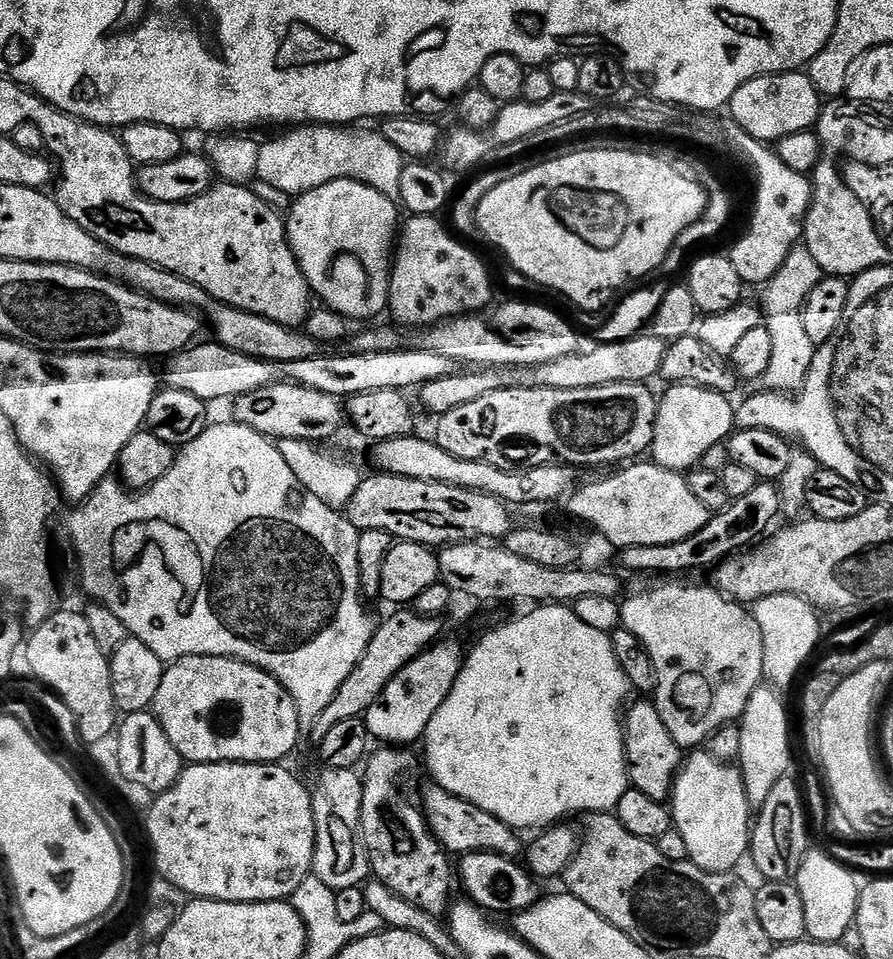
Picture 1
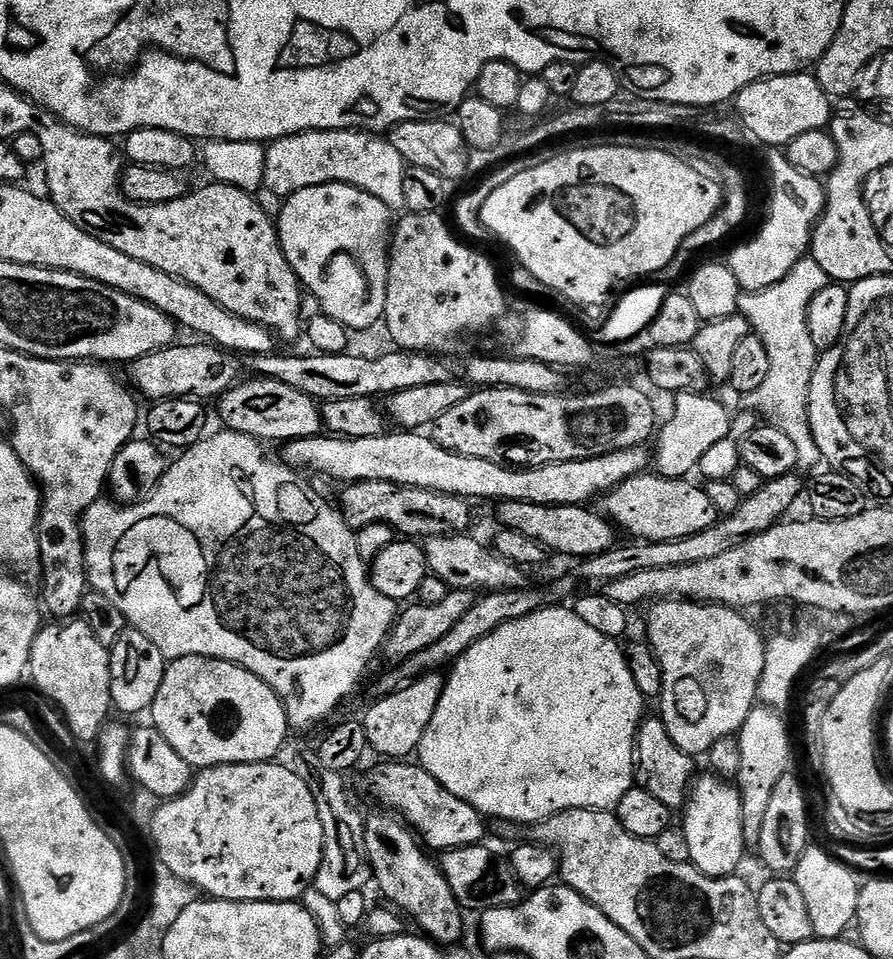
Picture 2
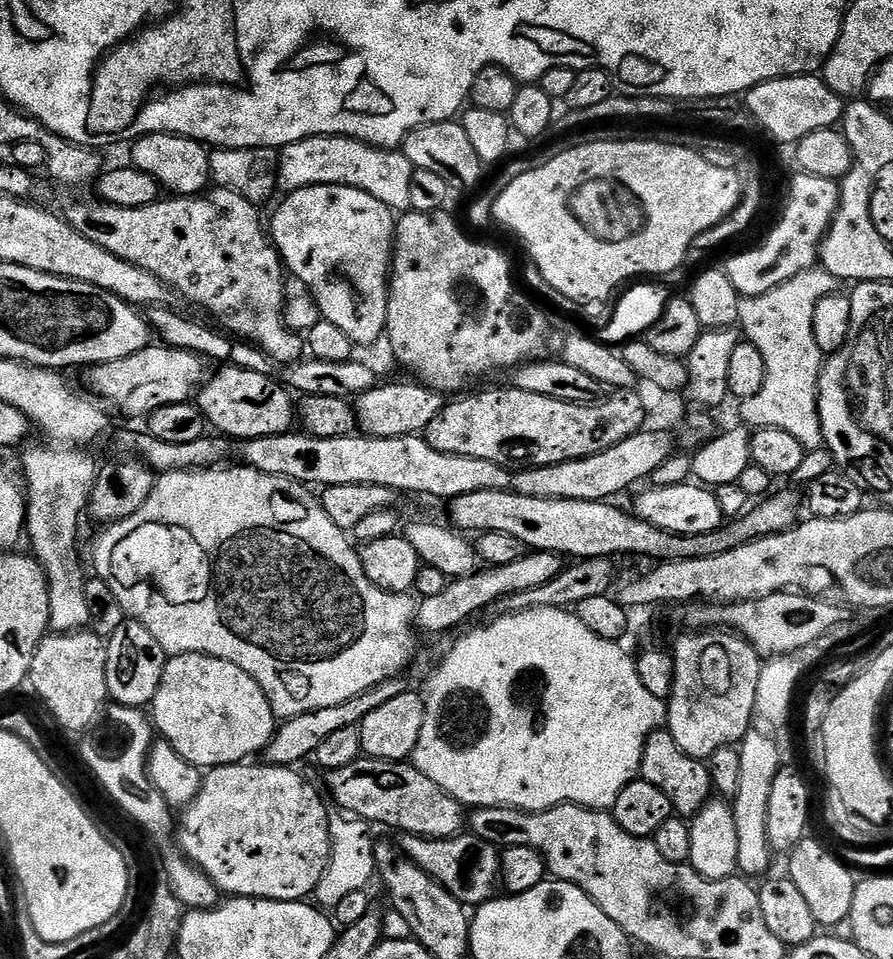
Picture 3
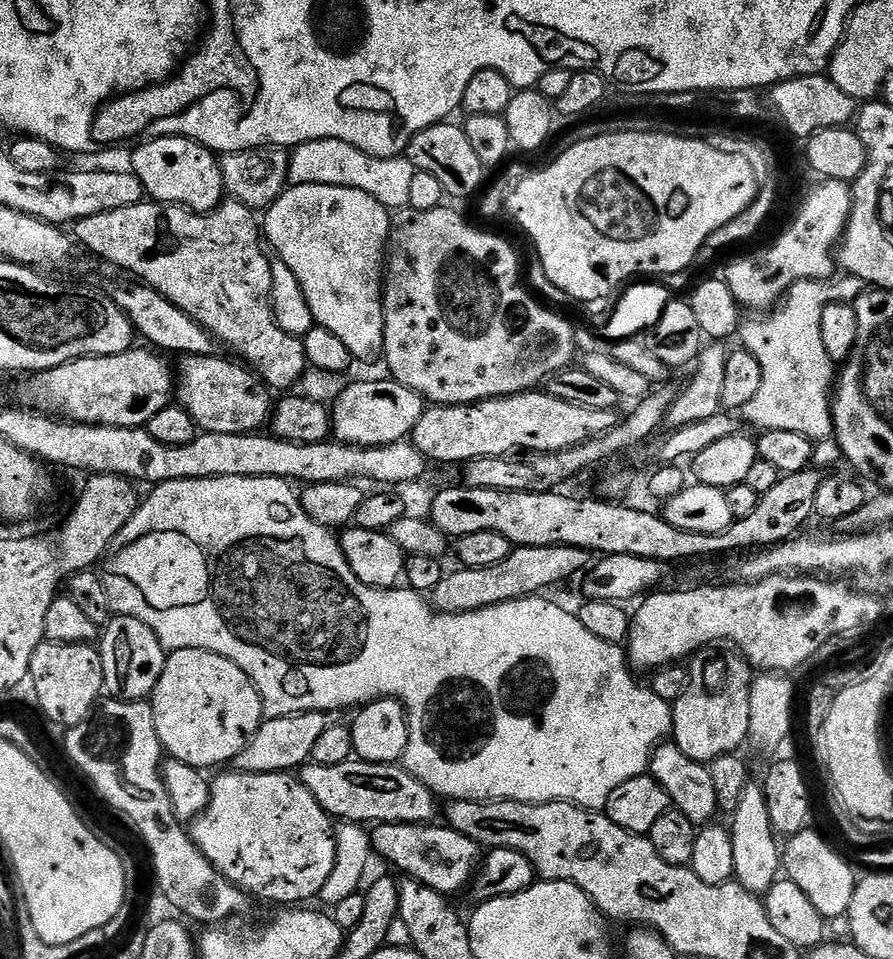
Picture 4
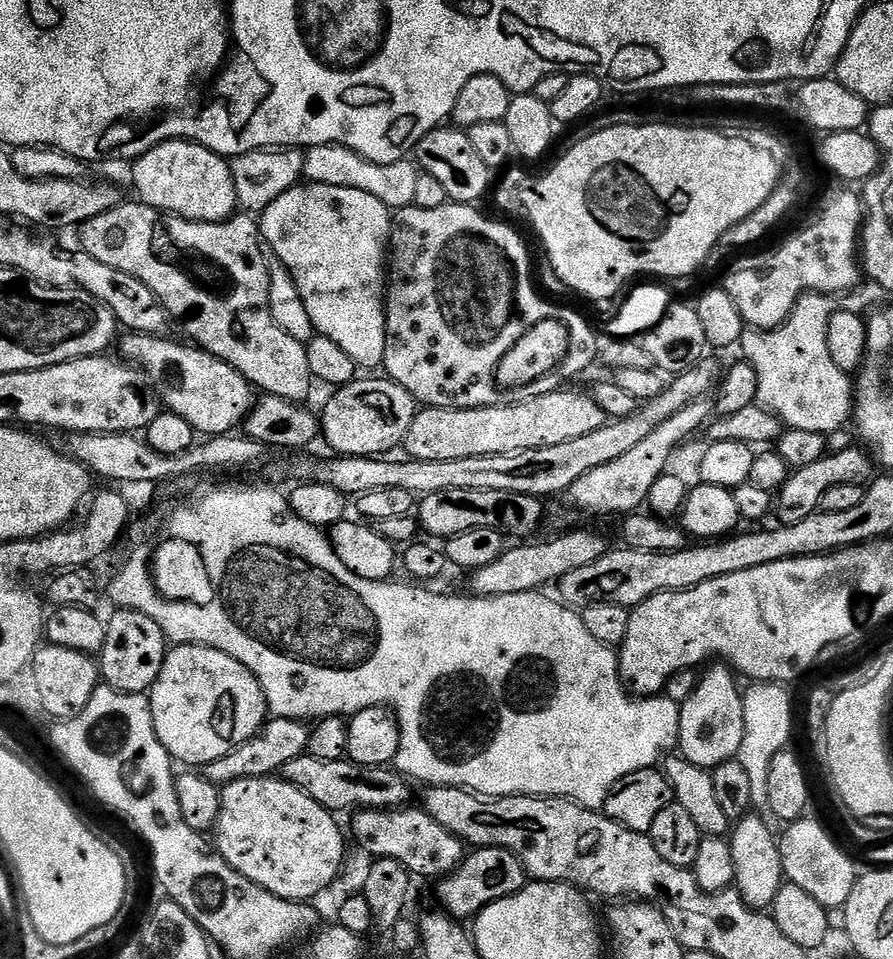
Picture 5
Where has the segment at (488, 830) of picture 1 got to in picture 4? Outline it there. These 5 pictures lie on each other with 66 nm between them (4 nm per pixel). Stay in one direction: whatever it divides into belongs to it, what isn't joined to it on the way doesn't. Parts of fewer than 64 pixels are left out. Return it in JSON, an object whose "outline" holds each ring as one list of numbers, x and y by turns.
{"outline":[[355,758,342,762,338,766,322,766,311,762,299,769,298,778,310,794,314,794,314,802,322,806,322,810,340,822,351,822,361,826,378,824,430,824,437,819,437,797,414,774,410,774,399,763,375,764]]}

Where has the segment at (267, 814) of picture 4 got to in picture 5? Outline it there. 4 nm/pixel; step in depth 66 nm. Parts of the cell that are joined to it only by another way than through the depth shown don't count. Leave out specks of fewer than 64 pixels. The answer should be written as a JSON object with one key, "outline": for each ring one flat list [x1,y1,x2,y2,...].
{"outline":[[276,776,250,778,223,785,220,812,214,825,214,848,238,874,250,878,250,882,262,886,279,900,308,902,320,890,330,887,345,865,344,836,336,820,337,817,318,806,314,798]]}

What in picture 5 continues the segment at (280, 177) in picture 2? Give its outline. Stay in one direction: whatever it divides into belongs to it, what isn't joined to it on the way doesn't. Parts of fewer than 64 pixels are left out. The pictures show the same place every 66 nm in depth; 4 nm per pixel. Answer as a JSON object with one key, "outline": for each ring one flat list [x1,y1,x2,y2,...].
{"outline":[[323,144,304,152,303,179,307,183,366,190,366,194,374,194,374,198,378,198,378,202,385,204,389,210,413,207,415,188,420,175,420,168,411,159,405,158,393,164,379,164,362,158,354,150,343,148,341,144]]}

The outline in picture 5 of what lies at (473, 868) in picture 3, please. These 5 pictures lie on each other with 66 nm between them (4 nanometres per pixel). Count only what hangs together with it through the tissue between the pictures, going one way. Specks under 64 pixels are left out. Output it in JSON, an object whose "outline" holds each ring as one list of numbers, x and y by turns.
{"outline":[[405,806,403,808,361,808,352,820,352,836,356,839,355,847,375,857,378,860,393,860,403,866,413,877,436,876,443,878,451,874,455,868,464,863,466,845,459,840,446,826,434,822,430,814,424,812,423,807]]}

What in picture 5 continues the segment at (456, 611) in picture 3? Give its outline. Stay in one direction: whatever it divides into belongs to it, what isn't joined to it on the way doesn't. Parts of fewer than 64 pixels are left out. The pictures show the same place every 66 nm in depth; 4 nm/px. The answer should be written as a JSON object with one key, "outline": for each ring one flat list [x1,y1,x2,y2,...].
{"outline":[[586,528,578,532,564,532,561,536,556,536,553,540,544,540,541,544,536,542,520,542,517,548,509,547,490,566,482,566,477,572,471,573,471,591,478,596,501,596,502,594,522,594,523,592,538,592,547,589,547,584,555,585,566,574,571,574,574,570,582,570,582,566,591,566,598,562,610,550,608,540,600,532,591,532]]}

